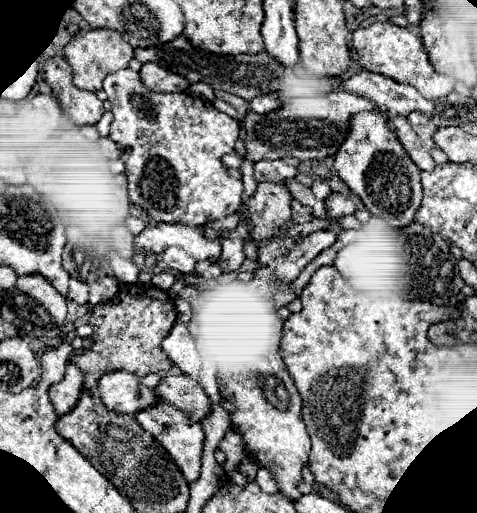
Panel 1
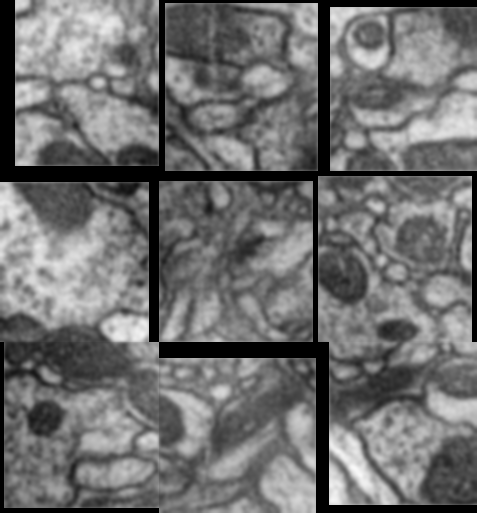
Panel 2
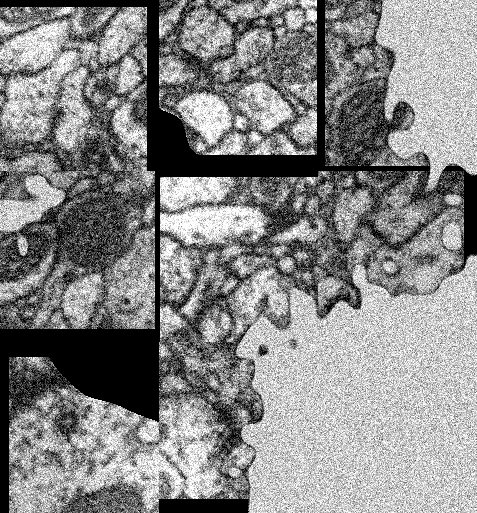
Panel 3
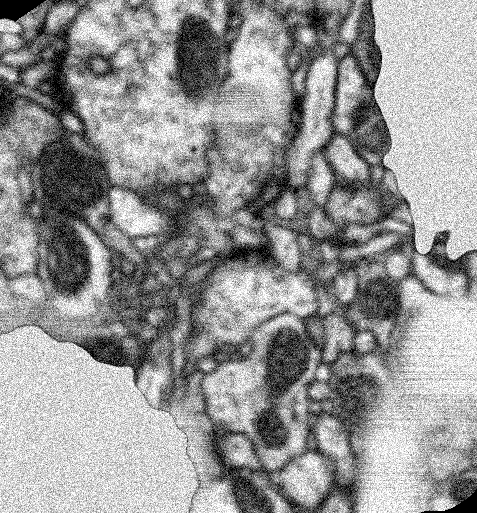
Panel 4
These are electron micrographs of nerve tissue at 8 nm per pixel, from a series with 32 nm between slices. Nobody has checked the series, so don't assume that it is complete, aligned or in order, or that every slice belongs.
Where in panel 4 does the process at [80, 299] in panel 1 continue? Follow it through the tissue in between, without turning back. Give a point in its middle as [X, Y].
[397, 266]

